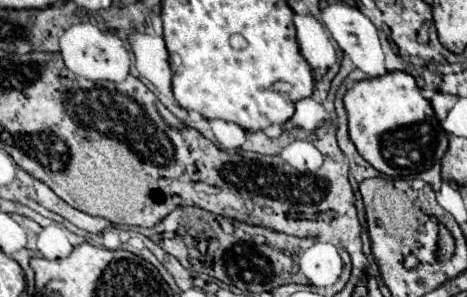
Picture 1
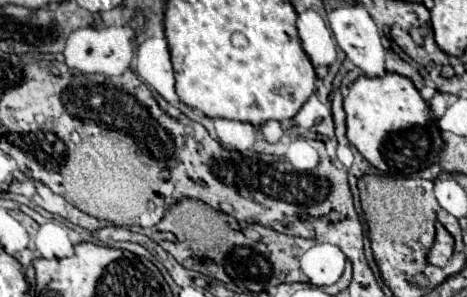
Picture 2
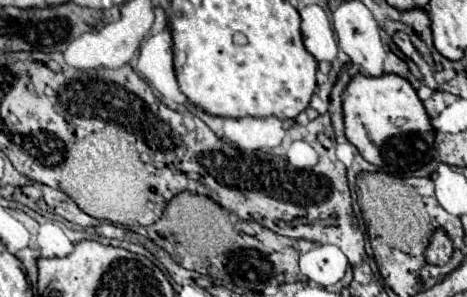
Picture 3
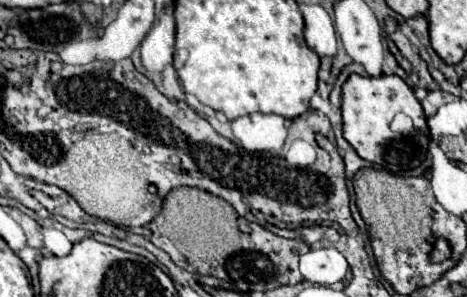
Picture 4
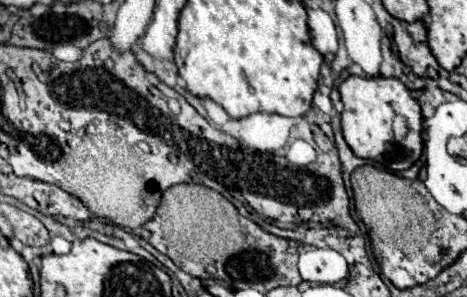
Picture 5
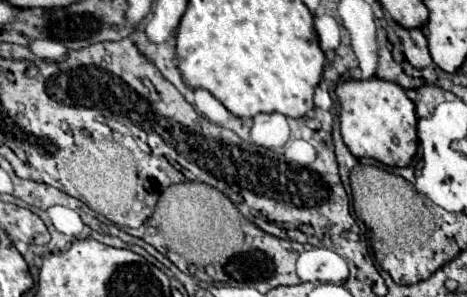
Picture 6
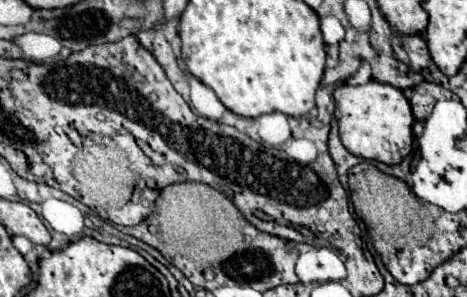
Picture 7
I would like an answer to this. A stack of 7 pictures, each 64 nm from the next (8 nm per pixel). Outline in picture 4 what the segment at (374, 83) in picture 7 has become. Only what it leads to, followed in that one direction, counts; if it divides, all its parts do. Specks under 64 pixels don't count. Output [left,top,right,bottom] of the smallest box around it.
[342,74,430,174]

